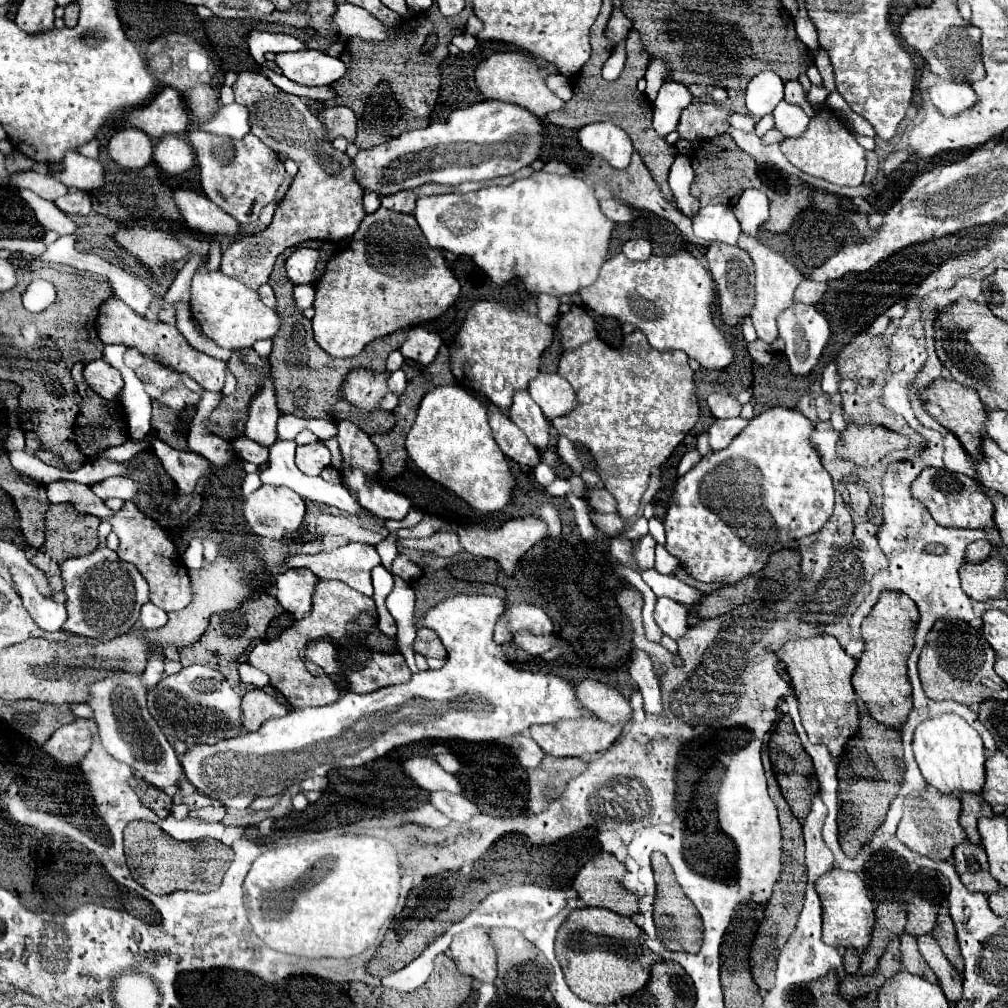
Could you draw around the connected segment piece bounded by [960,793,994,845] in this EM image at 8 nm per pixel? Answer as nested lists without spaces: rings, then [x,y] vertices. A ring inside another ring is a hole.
[[[964,793],[964,795],[960,797],[960,801],[962,801],[960,825],[962,825],[962,829],[966,831],[968,841],[978,845],[978,843],[980,843],[980,833],[978,833],[978,829],[976,829],[976,823],[978,823],[980,817],[992,817],[994,813],[992,813],[990,805],[988,805],[988,803],[982,799],[982,795],[978,795],[978,793],[972,793],[972,795]]]

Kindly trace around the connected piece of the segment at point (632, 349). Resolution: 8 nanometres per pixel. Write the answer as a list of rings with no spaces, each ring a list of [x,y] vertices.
[[[634,329],[616,349],[596,339],[580,349],[566,351],[560,359],[558,375],[572,385],[578,405],[562,419],[552,419],[552,427],[570,441],[584,443],[598,463],[598,475],[604,481],[604,487],[618,501],[618,515],[622,519],[634,517],[648,487],[650,469],[662,465],[698,421],[700,405],[696,397],[694,371],[688,365],[688,357],[682,351],[652,349],[644,339],[644,333]]]

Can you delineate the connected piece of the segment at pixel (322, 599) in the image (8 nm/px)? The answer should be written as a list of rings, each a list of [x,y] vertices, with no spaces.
[[[320,581],[320,585],[316,587],[314,593],[314,609],[312,613],[298,621],[296,625],[284,629],[280,633],[278,639],[266,641],[256,645],[250,655],[248,655],[248,663],[260,671],[264,671],[272,685],[290,701],[290,705],[294,709],[302,709],[302,707],[322,707],[328,705],[332,701],[336,701],[340,697],[340,691],[336,689],[334,681],[328,675],[312,675],[304,661],[302,661],[302,651],[314,643],[314,639],[332,639],[336,643],[344,643],[344,637],[348,637],[348,623],[362,611],[370,611],[374,609],[374,601],[356,593],[354,589],[350,589],[346,583],[342,581]]]

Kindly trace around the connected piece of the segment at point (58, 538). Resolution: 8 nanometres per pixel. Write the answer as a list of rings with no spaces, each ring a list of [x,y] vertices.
[[[60,505],[60,507],[50,507],[48,515],[46,515],[46,541],[42,545],[40,551],[36,551],[36,555],[30,559],[30,563],[34,567],[38,567],[40,571],[44,571],[44,575],[50,581],[50,589],[52,593],[60,593],[62,591],[62,577],[60,577],[60,563],[70,559],[70,557],[82,557],[86,553],[92,553],[98,547],[98,525],[100,519],[92,517],[92,515],[82,515],[78,513],[72,505]]]

